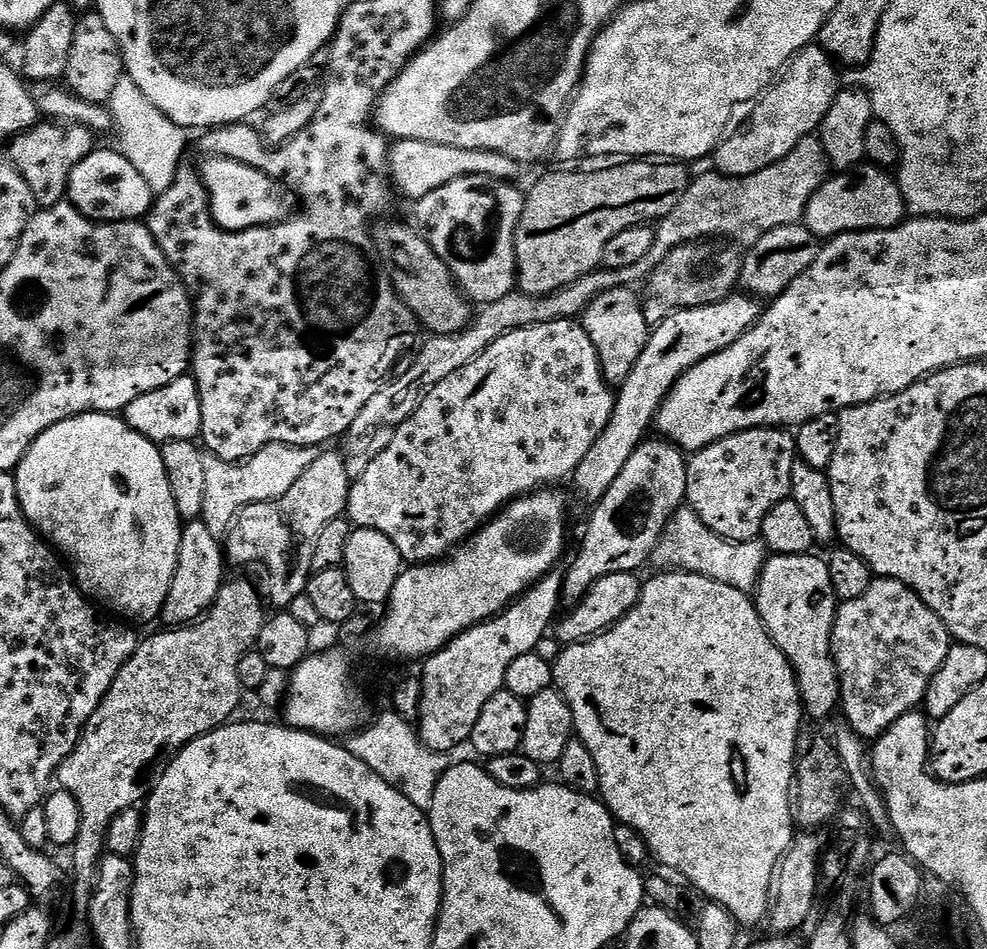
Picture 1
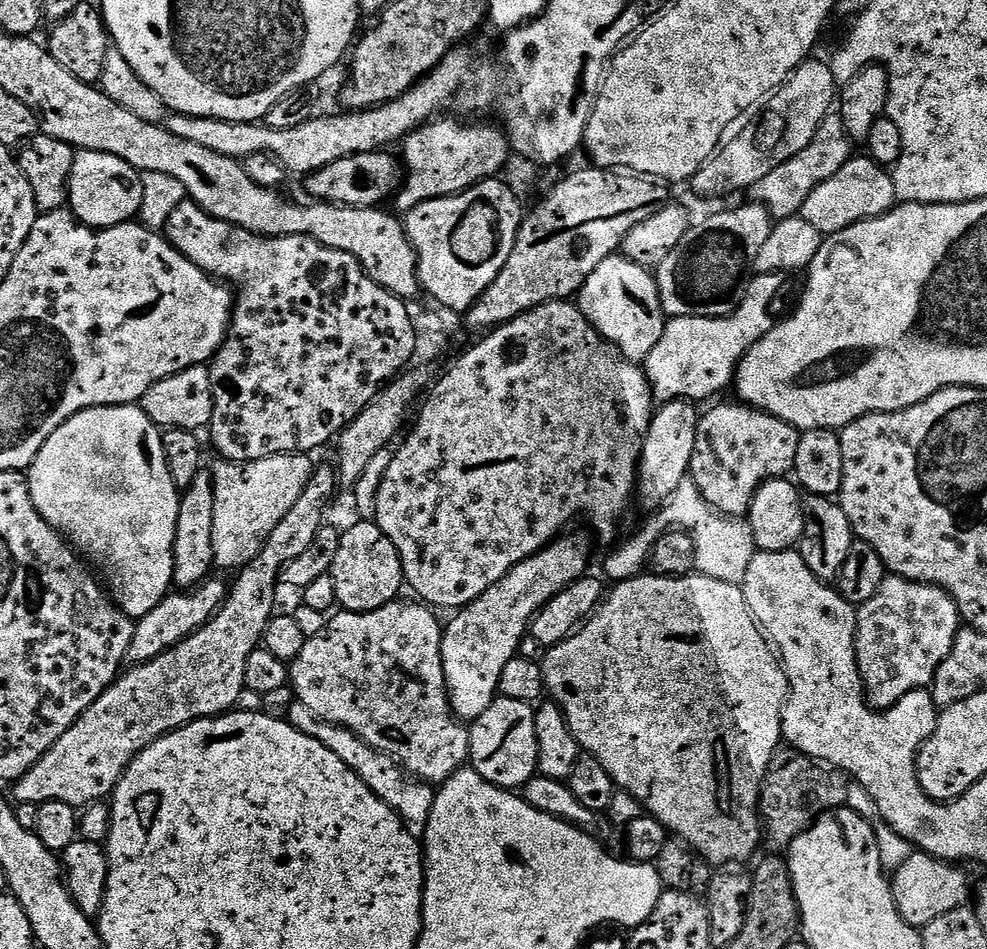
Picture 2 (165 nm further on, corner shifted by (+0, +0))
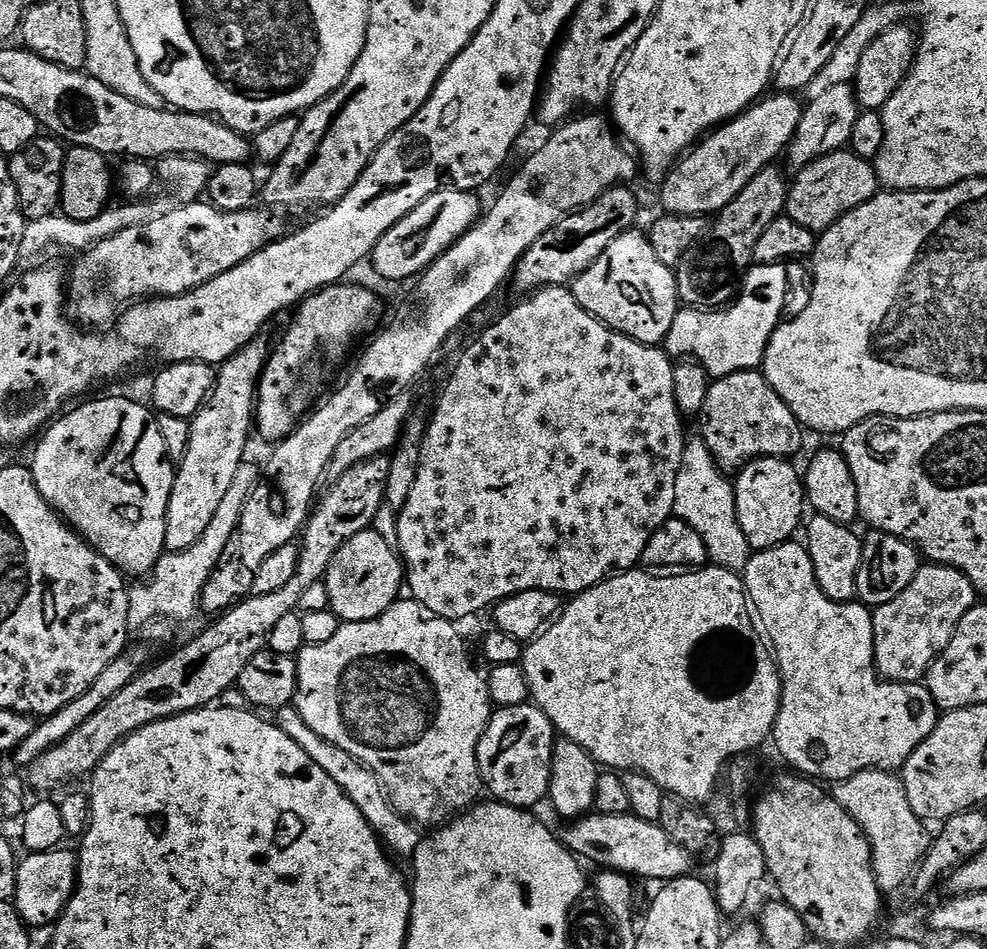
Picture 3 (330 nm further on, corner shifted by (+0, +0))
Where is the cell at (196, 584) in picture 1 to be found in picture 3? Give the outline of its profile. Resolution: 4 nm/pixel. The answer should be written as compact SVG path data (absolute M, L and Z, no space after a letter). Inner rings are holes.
M264 336L256 337L242 351L236 353L226 363L219 365L212 395L200 408L198 414L189 421L190 442L187 443L187 452L179 461L175 471L175 484L170 490L170 506L166 510L164 547L168 552L190 550L190 546L194 546L194 542L198 542L198 538L206 534L211 520L214 519L214 514L218 511L218 505L221 504L222 498L226 498L230 485L234 482L234 476L245 461L244 452L248 444L248 432L250 436L254 424L256 382L264 368L265 361L268 360L270 351L270 342L268 344L265 338Z

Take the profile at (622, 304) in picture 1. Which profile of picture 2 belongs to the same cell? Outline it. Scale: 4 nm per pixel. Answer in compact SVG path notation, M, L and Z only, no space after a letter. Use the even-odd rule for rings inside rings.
M610 255L596 267L594 274L590 274L580 288L578 307L596 333L635 364L643 365L650 350L658 346L658 338L662 338L666 317L655 275L649 269L630 262L625 256Z

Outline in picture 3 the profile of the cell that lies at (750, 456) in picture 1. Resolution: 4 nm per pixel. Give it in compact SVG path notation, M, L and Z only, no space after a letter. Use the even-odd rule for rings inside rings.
M760 370L735 372L713 379L708 386L706 402L702 402L698 423L698 435L704 439L714 462L725 474L739 473L749 462L761 460L763 456L796 458L806 435L805 429L790 410L790 406L786 406L786 402L772 389L770 382Z

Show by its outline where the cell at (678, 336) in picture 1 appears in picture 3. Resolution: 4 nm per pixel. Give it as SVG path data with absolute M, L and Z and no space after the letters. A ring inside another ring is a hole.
M753 263L748 269L746 287L731 306L723 310L684 308L677 312L674 326L670 326L670 334L664 339L664 351L673 358L691 358L699 362L712 378L759 369L764 362L766 346L785 315L786 269L784 264Z

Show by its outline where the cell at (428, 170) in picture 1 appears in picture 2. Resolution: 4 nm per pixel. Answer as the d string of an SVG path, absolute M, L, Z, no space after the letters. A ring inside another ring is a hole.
M388 150L359 152L353 156L338 158L338 162L330 162L330 166L322 166L317 172L311 173L303 181L304 188L316 202L345 204L351 208L375 208L388 195L389 199L397 191L398 181L402 176L397 157L395 160L390 153Z

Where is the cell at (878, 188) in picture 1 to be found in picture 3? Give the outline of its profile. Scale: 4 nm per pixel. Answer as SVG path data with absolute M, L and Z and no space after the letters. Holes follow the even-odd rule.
M841 150L818 158L810 166L801 169L791 181L788 190L786 214L798 226L817 234L837 224L850 210L862 206L878 195L875 167L869 161L858 158L851 150Z

